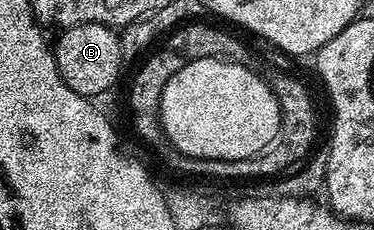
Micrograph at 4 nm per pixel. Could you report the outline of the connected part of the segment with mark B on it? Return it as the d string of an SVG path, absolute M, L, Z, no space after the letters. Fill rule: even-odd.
M79 24L65 28L54 40L54 55L64 84L79 96L97 98L108 92L120 76L120 38L107 24Z

